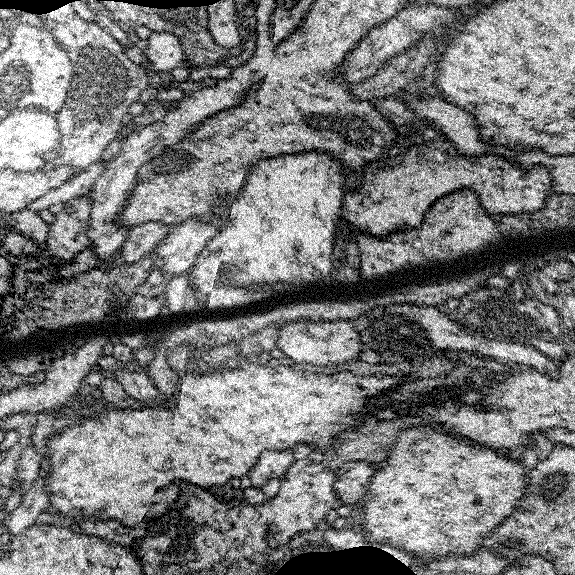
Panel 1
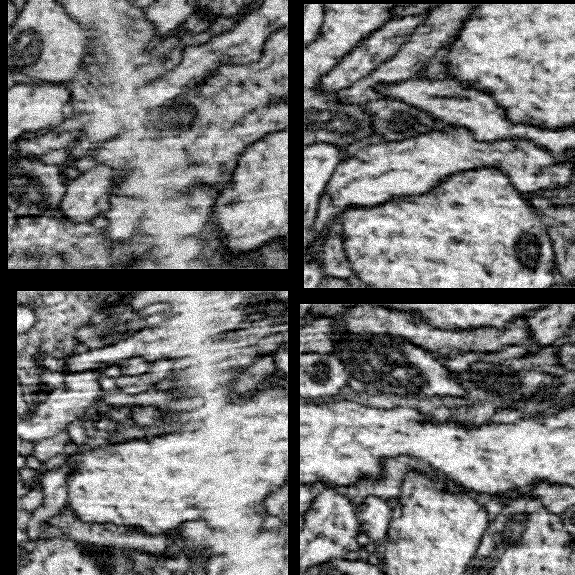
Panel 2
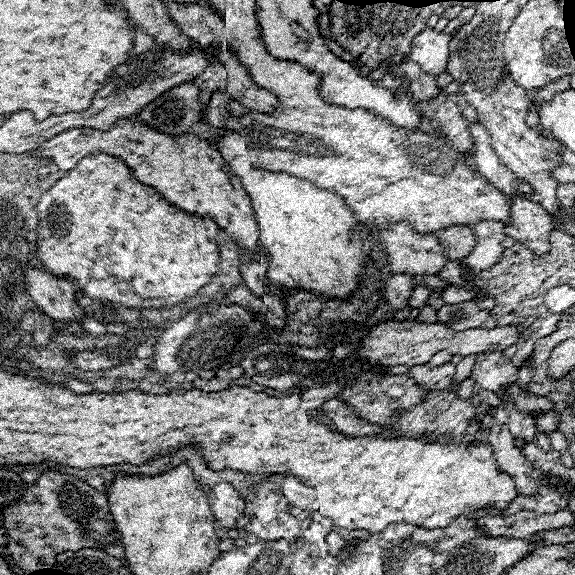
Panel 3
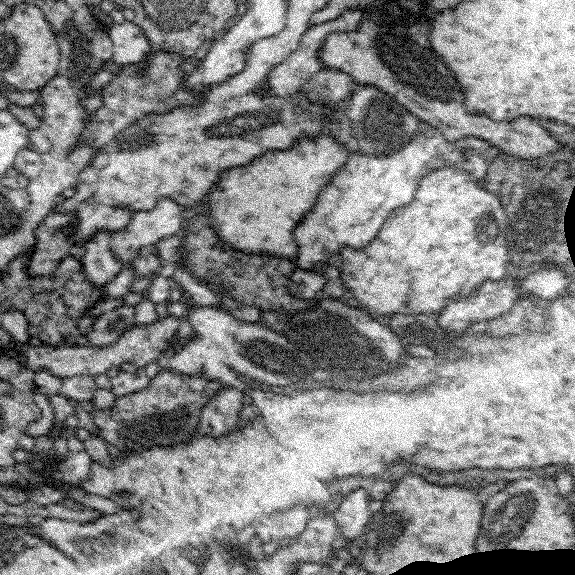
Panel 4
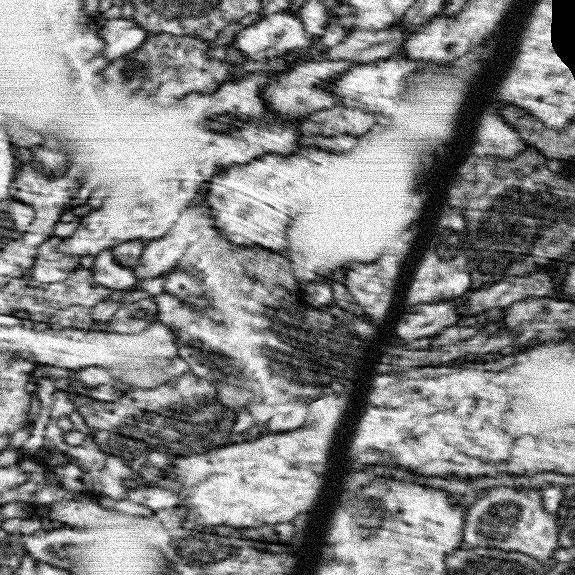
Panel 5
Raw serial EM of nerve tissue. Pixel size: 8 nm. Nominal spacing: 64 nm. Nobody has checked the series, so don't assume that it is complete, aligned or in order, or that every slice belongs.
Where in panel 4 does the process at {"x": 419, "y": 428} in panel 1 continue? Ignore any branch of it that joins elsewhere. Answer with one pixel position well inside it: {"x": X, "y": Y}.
{"x": 420, "y": 542}

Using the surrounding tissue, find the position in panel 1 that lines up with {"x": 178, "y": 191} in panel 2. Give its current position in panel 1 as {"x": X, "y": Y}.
{"x": 170, "y": 230}

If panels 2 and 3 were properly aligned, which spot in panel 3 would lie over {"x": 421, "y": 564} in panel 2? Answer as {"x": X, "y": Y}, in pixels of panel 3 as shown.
{"x": 173, "y": 537}

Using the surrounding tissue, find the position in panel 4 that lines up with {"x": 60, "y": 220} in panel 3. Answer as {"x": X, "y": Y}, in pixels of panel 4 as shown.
{"x": 485, "y": 232}

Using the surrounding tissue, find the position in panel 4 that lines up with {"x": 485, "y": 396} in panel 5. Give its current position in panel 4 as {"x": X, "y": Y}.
{"x": 505, "y": 399}

